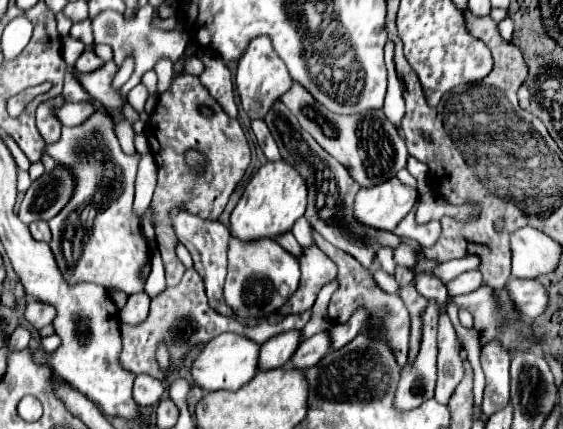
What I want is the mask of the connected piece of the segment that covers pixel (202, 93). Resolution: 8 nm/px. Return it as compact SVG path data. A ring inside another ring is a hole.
M194 75L176 77L170 83L168 91L160 93L158 105L162 105L162 111L154 111L146 127L148 143L158 165L158 185L156 185L156 193L153 195L151 206L157 247L161 252L165 267L166 285L172 287L180 283L186 271L182 261L176 257L178 237L172 226L170 216L172 209L180 207L196 217L218 221L232 191L236 189L236 185L240 183L240 179L244 177L250 165L250 147L248 147L248 141L244 137L240 123L222 111L222 107L210 97L208 89ZM202 105L210 107L214 115L204 117L200 113ZM190 149L206 157L206 169L202 173L196 173L186 165L184 153Z

